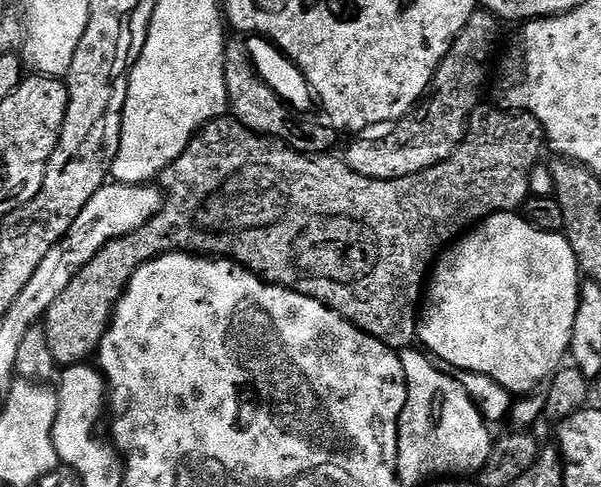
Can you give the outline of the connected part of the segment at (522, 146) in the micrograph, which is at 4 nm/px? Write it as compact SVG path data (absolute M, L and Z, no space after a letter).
M480 105L471 114L471 121L467 125L467 133L463 136L463 142L443 163L433 165L421 173L413 173L409 177L400 179L370 179L361 177L361 173L353 173L349 165L342 159L334 159L334 154L325 155L302 155L282 143L279 139L269 139L266 135L259 135L255 131L245 129L233 117L215 119L212 123L206 123L195 136L189 141L185 153L177 157L175 163L169 164L157 176L158 186L163 196L163 208L159 214L154 215L143 227L138 227L133 233L129 233L120 239L110 239L108 243L69 281L69 289L53 301L53 305L47 311L41 326L47 333L49 353L55 358L60 368L71 367L75 364L82 364L90 360L98 352L99 342L107 332L111 322L113 308L118 303L123 290L127 288L127 282L133 277L133 273L141 264L159 255L167 255L171 251L186 251L200 257L222 257L234 259L242 267L258 275L266 283L272 283L275 287L286 287L288 291L299 291L305 297L316 299L329 308L336 311L343 319L348 319L354 327L360 327L366 335L371 335L377 341L381 341L386 347L392 349L407 349L417 339L417 308L421 303L421 292L425 287L425 276L432 270L437 256L448 245L454 244L468 229L480 224L489 215L495 215L499 211L515 211L522 208L530 198L528 173L540 162L541 145L544 146L545 136L539 122L531 115L524 112L512 112L507 109L500 109L498 106Z

